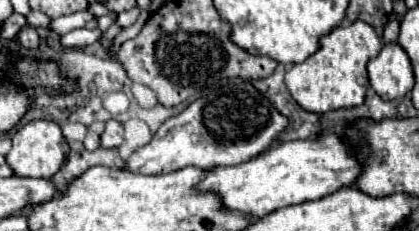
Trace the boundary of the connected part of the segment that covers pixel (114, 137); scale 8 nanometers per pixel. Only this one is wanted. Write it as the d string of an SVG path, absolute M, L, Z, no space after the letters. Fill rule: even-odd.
M107 120L105 132L101 134L103 148L117 148L123 142L123 124L117 120Z

